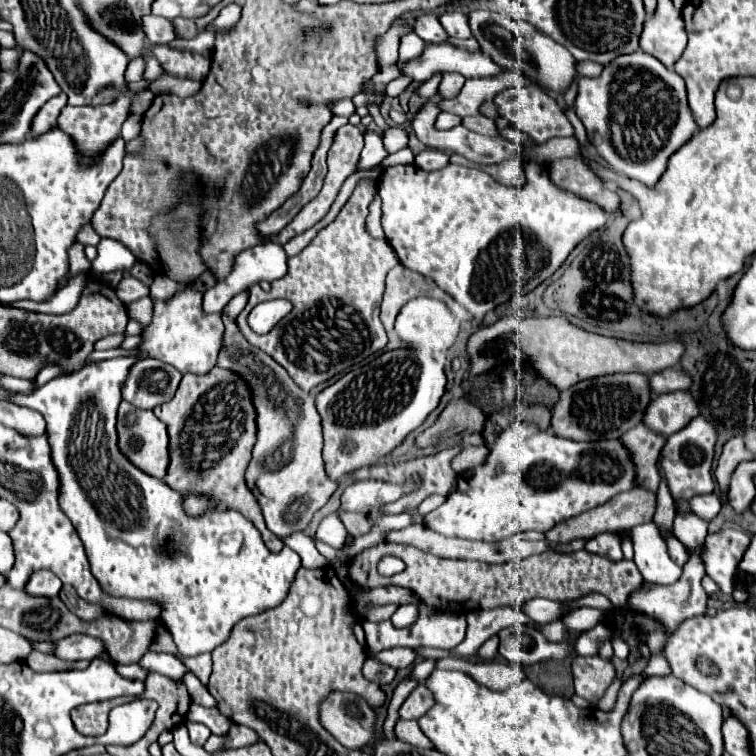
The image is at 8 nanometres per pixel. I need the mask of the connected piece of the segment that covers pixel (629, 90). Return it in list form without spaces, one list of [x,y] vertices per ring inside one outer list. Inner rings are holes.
[[[643,50],[617,56],[617,60],[605,66],[597,78],[583,76],[583,80],[579,80],[575,112],[581,118],[583,126],[587,128],[587,138],[591,146],[597,150],[597,154],[603,156],[617,174],[635,178],[647,186],[657,184],[657,180],[667,168],[669,156],[677,152],[697,130],[697,124],[693,120],[691,108],[687,102],[685,82],[681,80],[681,76],[671,72],[657,58],[645,54]]]

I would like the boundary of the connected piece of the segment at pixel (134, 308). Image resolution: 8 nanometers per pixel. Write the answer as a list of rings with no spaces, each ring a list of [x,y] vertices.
[[[150,296],[143,297],[126,307],[127,315],[146,326],[152,320],[153,302]]]

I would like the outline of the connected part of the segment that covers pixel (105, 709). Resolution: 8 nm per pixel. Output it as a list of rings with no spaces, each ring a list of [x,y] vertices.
[[[126,696],[117,697],[97,704],[87,704],[87,706],[79,706],[71,712],[73,724],[81,734],[101,734],[107,730],[107,714],[113,706],[129,702]]]

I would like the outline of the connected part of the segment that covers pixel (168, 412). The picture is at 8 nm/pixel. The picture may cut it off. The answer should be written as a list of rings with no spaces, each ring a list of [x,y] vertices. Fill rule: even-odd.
[[[219,366],[205,376],[185,374],[173,400],[153,408],[153,412],[169,428],[171,464],[165,482],[177,492],[203,494],[223,502],[227,508],[239,510],[257,524],[265,546],[271,552],[279,552],[283,548],[283,540],[267,530],[259,502],[245,482],[245,468],[249,466],[249,456],[257,442],[257,414],[245,380]]]

